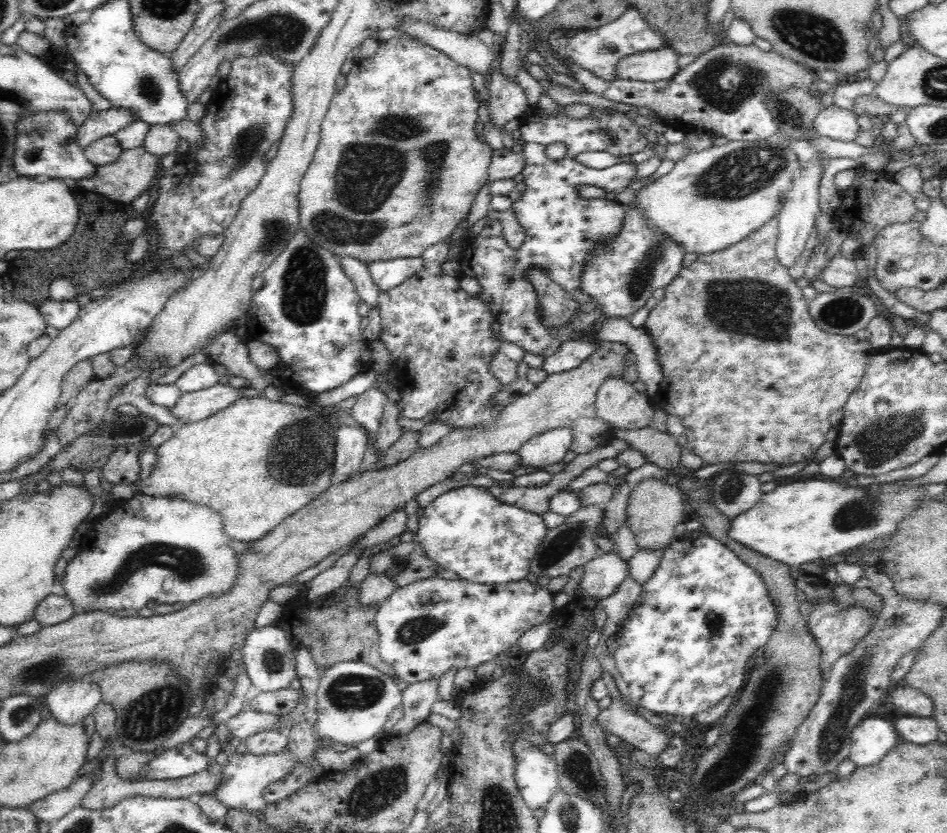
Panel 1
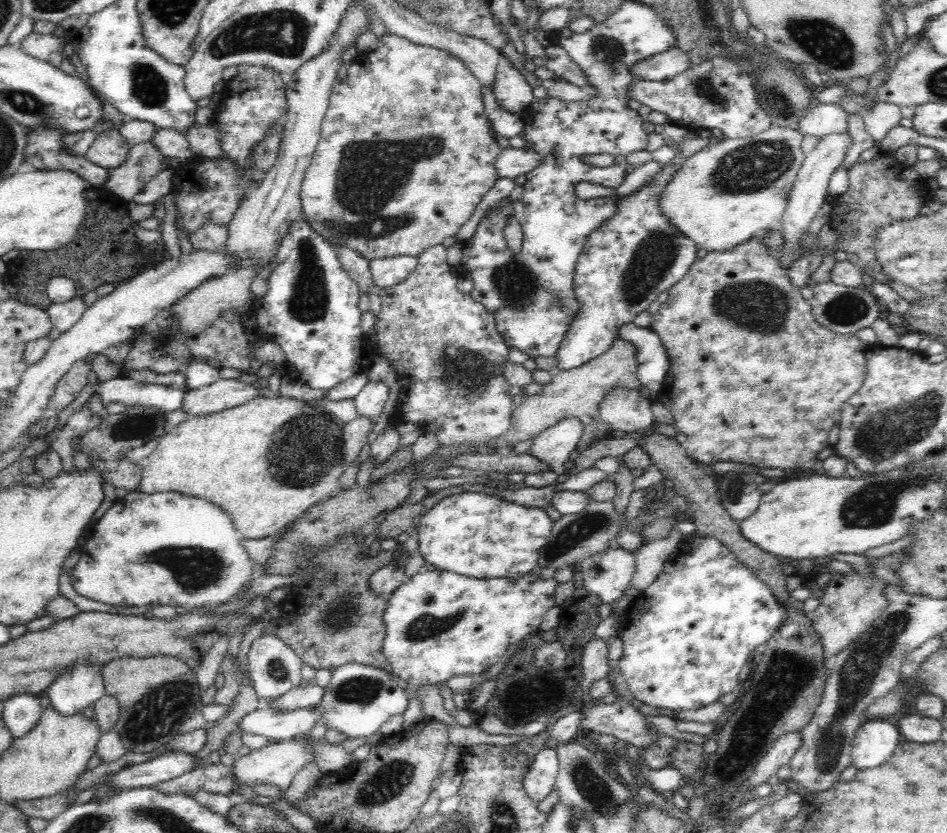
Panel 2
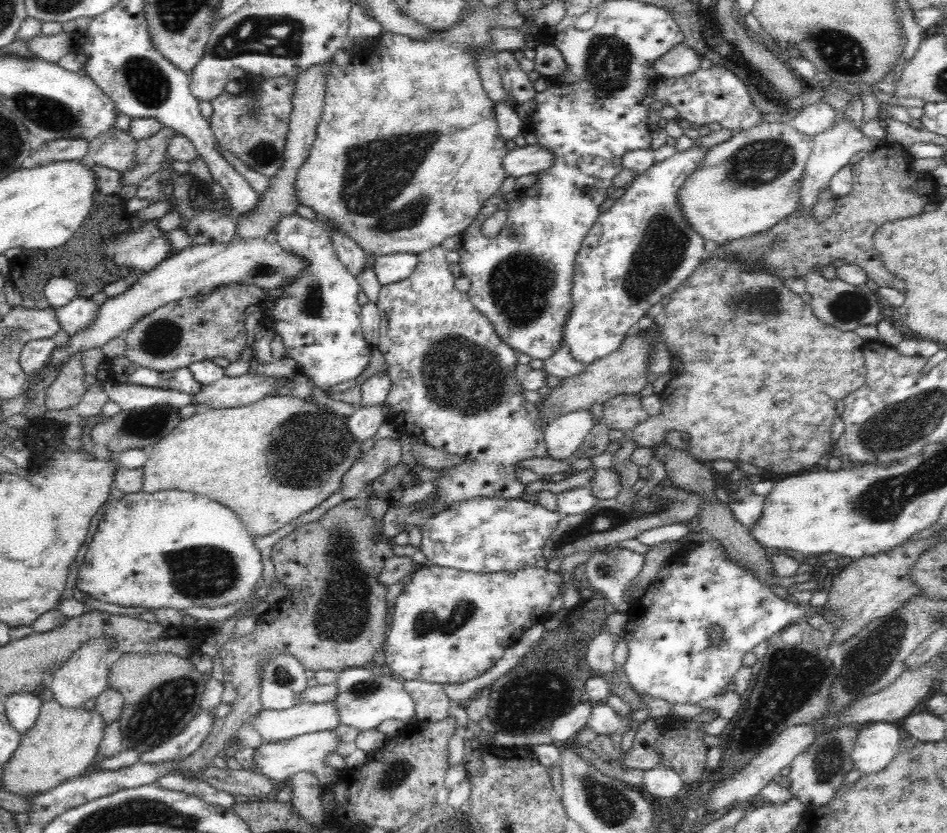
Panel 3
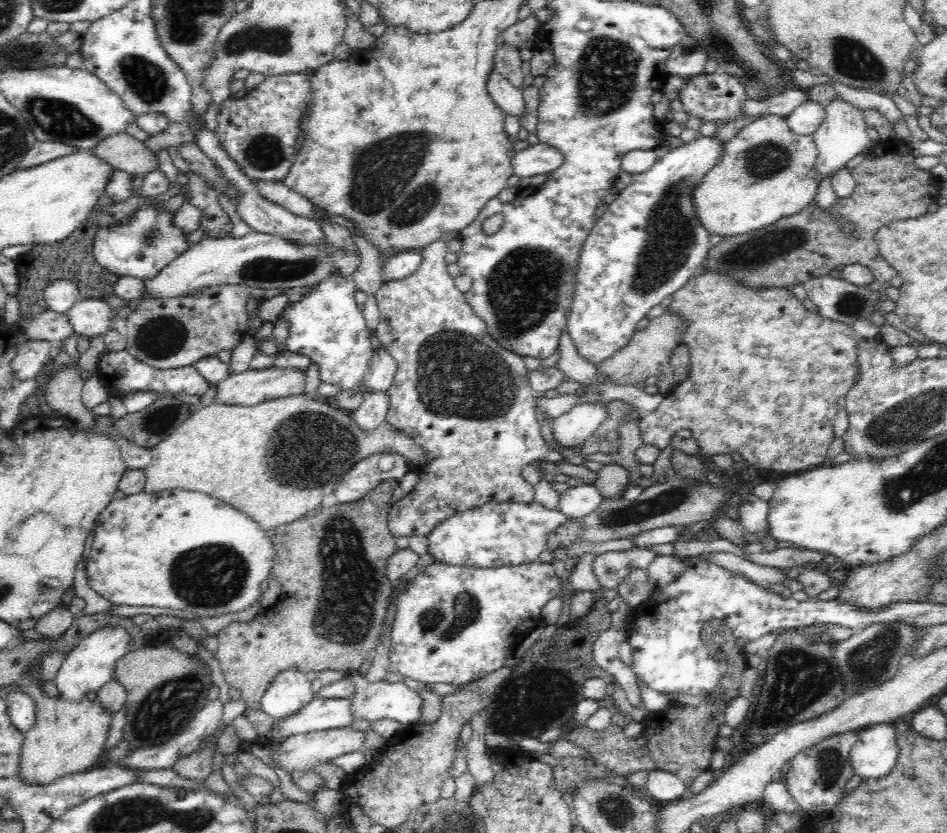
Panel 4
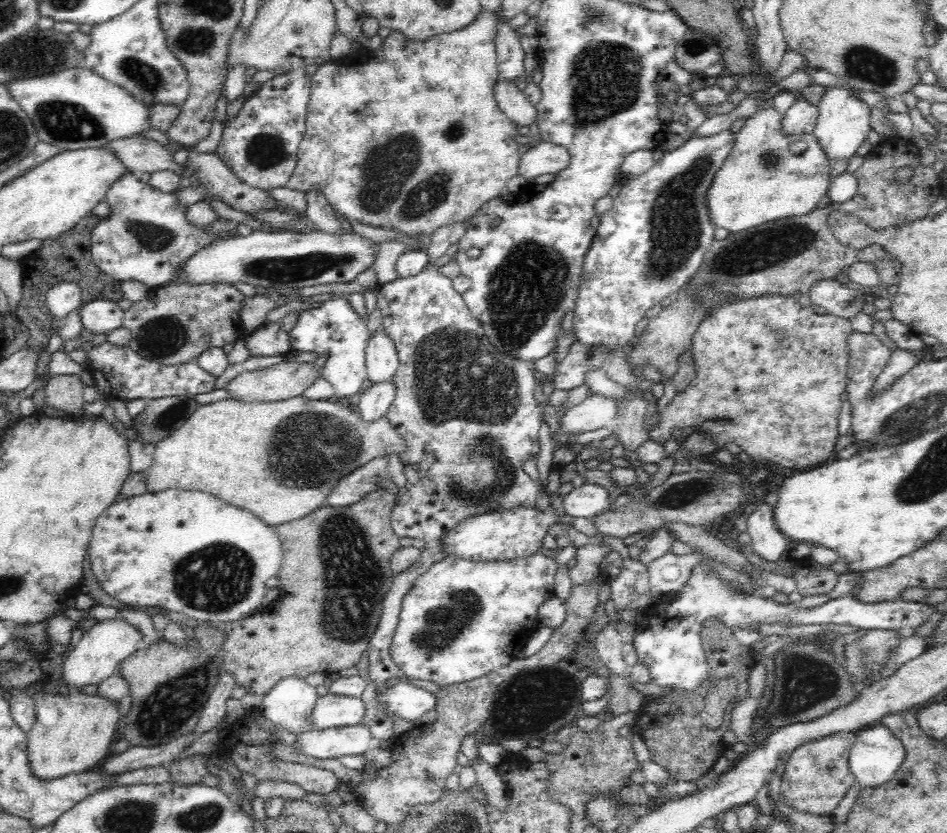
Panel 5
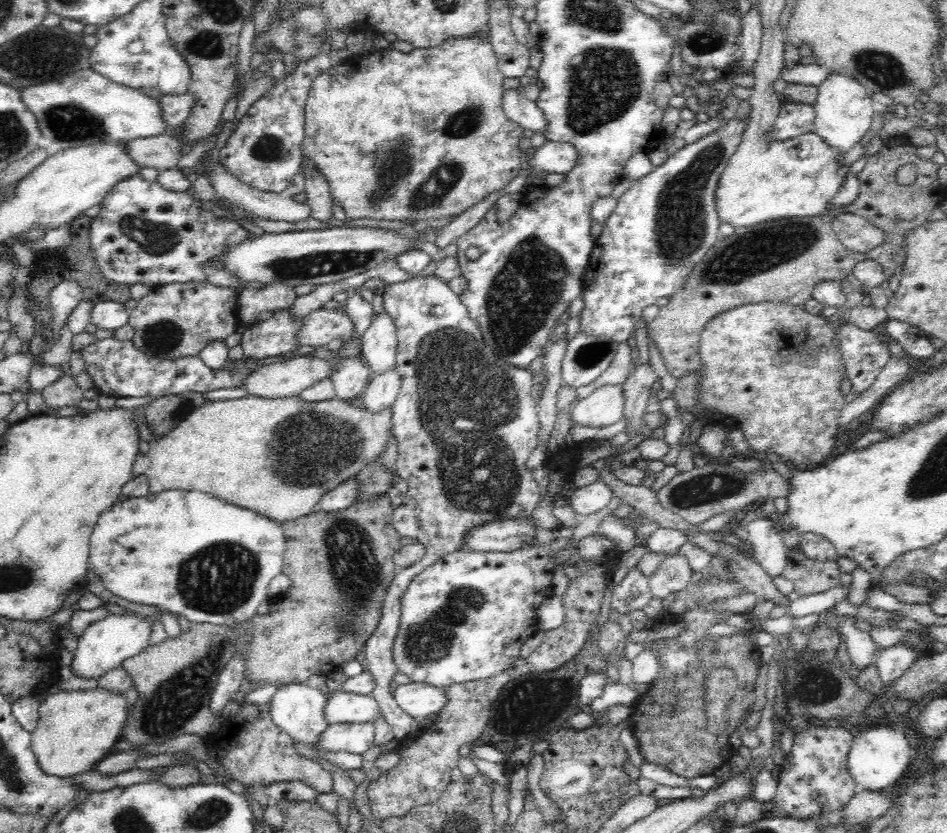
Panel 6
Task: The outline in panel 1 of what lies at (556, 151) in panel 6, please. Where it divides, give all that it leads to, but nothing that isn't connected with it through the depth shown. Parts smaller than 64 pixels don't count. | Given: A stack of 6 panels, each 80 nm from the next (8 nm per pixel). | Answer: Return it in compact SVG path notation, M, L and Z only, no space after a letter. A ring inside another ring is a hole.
M512 149L491 150L490 160L486 170L486 182L491 183L495 180L510 180L516 174L522 172L524 168L524 157L522 153L514 153Z

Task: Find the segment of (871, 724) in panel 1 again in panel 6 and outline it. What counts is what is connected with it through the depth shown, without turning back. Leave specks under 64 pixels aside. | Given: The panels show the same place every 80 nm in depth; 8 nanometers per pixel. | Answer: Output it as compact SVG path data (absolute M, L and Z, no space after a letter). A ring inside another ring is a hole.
M884 724L871 727L853 738L847 756L847 769L858 788L864 791L880 791L891 786L906 770L911 756L911 744L902 732L894 731Z

